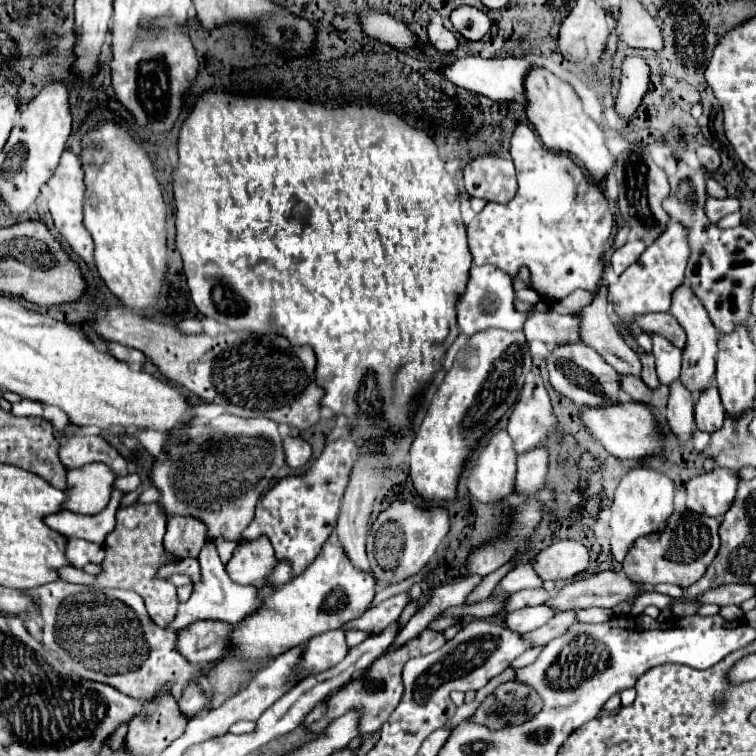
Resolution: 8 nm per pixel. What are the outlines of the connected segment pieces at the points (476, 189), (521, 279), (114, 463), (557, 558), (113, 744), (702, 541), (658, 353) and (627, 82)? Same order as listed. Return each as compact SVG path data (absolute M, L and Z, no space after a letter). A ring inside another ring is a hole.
M482 156L464 168L464 184L470 196L488 202L510 202L518 190L516 170L510 158Z
M520 268L518 274L512 278L512 284L514 284L514 290L530 290L530 270L528 268Z
M70 436L60 446L58 456L66 468L80 468L84 464L102 462L110 466L116 478L128 474L128 462L102 436Z
M556 542L536 552L532 556L532 566L542 580L572 580L588 570L588 550L580 542Z
M120 724L120 726L116 728L116 732L112 732L112 736L108 738L106 746L112 748L112 750L118 750L120 744L124 742L124 734L126 734L126 732L128 732L128 724Z
M674 512L672 522L668 522L668 530L664 534L652 534L652 538L638 538L632 544L632 550L628 550L628 558L624 560L622 570L632 570L628 578L644 584L676 584L680 588L688 588L694 582L698 582L714 556L718 554L718 520L692 514L692 512Z
M652 334L652 342L654 342L652 354L656 358L656 372L658 372L660 384L670 384L670 382L678 380L682 350L672 346L672 342L668 342L660 334Z
M626 56L620 66L620 88L616 92L616 112L622 120L630 120L642 104L650 86L650 66L640 56Z

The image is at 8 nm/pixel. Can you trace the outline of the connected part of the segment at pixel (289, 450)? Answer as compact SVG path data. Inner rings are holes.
M284 438L284 454L286 454L286 464L290 468L302 468L310 456L312 456L312 448L306 440L302 438Z

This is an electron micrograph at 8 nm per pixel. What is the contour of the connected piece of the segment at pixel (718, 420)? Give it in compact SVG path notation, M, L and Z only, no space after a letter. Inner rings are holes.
M714 386L708 388L708 390L704 390L704 394L698 396L698 402L694 406L694 412L696 412L696 426L702 432L712 434L712 432L716 432L716 430L722 428L724 418L726 418L726 412L722 408L718 390Z

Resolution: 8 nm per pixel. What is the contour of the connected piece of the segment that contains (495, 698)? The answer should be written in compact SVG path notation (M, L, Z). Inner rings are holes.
M508 680L502 682L492 694L488 694L468 720L496 732L506 726L528 722L542 708L544 702L532 686L520 684L518 680Z

